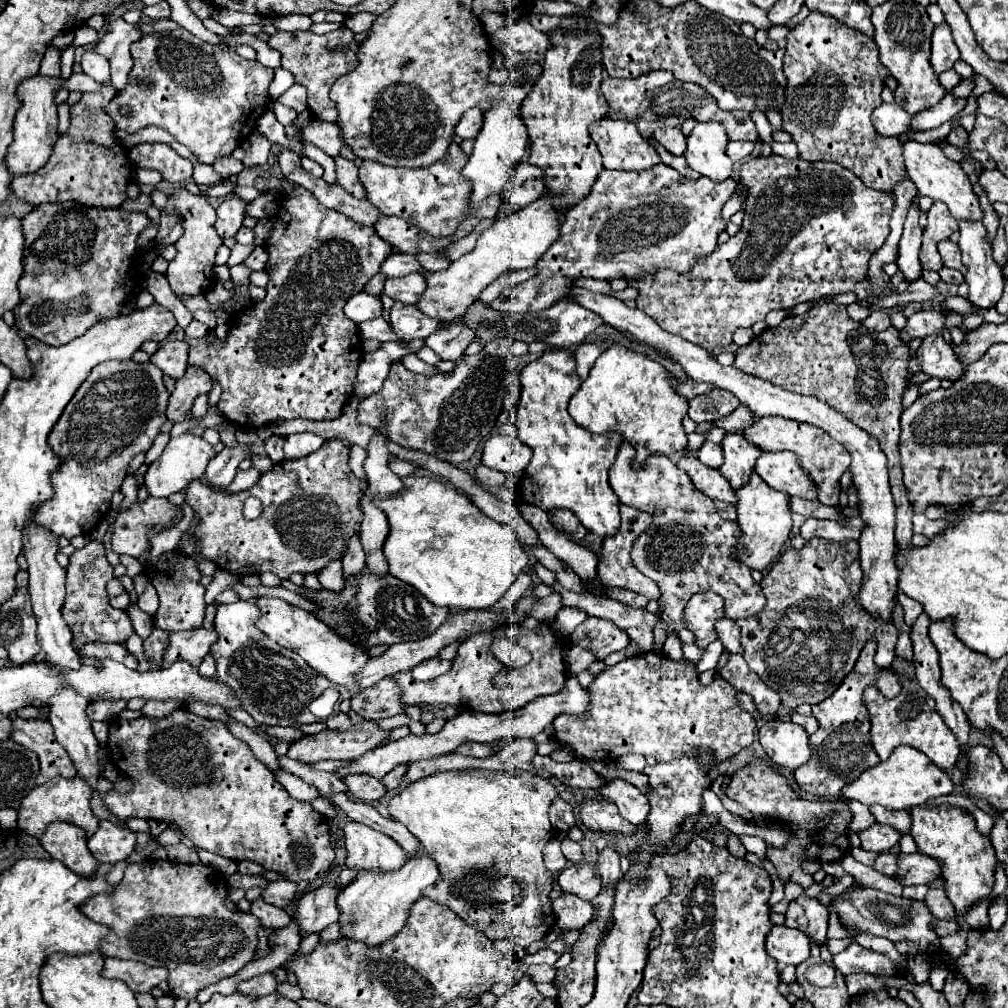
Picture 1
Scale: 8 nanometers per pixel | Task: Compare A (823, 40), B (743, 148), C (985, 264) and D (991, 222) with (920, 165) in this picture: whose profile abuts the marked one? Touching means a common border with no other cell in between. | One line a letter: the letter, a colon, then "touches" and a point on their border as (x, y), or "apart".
A: touches (904, 161)
B: apart
C: touches (970, 222)
D: touches (982, 208)

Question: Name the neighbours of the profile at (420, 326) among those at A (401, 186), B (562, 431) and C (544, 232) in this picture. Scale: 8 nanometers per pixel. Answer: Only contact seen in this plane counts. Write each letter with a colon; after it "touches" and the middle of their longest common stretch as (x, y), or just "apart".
A: apart
B: apart
C: touches (428, 315)

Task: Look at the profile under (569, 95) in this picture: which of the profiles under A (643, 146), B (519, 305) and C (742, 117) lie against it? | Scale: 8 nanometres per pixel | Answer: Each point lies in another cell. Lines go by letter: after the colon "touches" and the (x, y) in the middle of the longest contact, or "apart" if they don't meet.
A: touches (595, 142)
B: touches (587, 196)
C: touches (605, 97)

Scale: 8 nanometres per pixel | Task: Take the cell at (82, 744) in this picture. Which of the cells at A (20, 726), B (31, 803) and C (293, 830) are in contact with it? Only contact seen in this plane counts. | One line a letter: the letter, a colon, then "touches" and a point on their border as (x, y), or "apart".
A: touches (62, 746)
B: touches (91, 795)
C: touches (107, 806)

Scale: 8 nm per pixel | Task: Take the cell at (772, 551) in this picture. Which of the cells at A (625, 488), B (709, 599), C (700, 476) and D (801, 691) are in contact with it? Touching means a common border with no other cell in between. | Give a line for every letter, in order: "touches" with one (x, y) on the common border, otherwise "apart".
A: touches (735, 546)
B: apart
C: touches (737, 497)
D: touches (776, 559)

